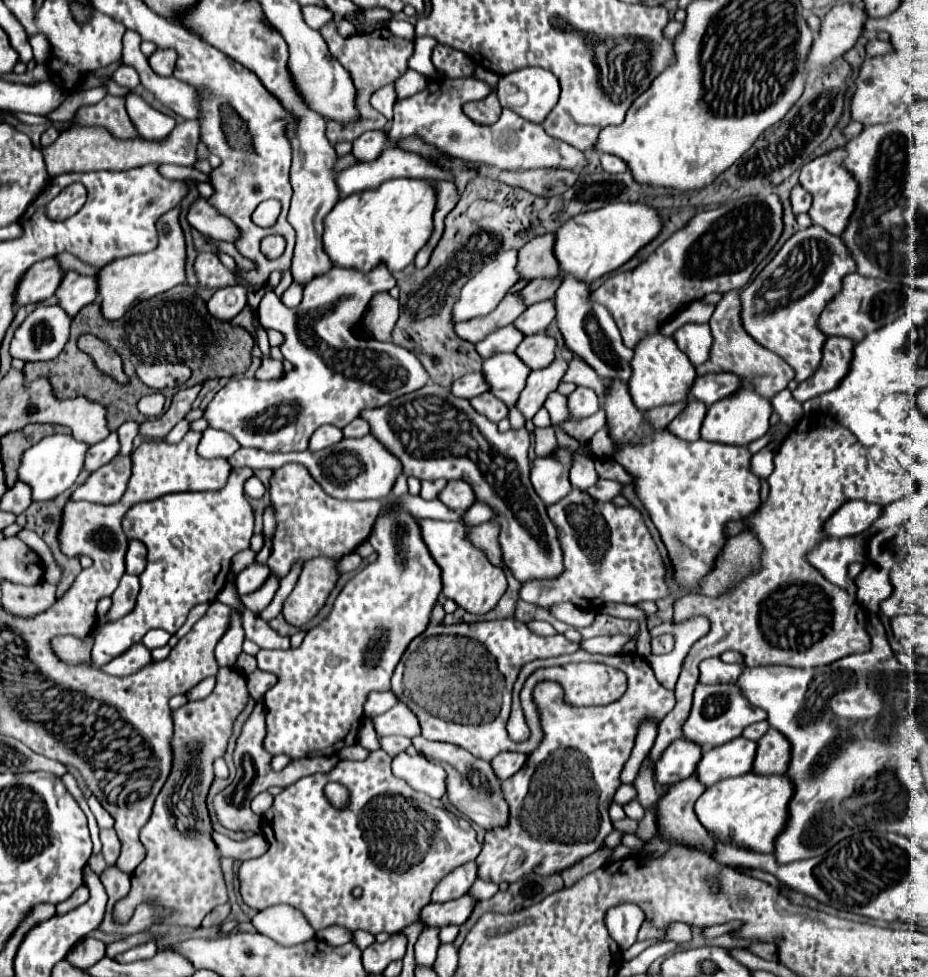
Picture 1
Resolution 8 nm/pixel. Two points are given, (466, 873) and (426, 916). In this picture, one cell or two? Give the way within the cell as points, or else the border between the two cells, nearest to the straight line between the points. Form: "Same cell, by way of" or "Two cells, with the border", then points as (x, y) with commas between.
Two cells, with the border (431, 903), (446, 903), (446, 901), (457, 899), (462, 897), (462, 895), (469, 894)

